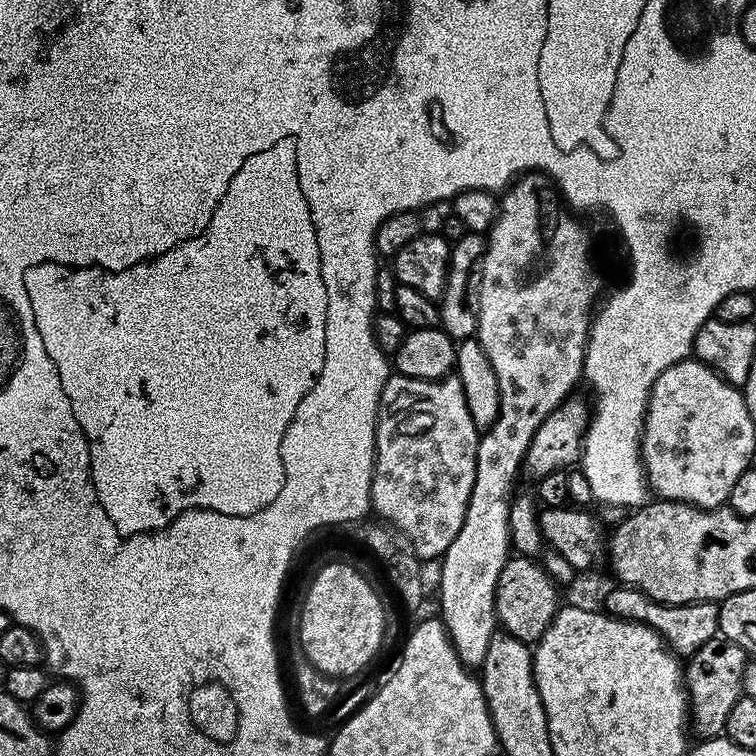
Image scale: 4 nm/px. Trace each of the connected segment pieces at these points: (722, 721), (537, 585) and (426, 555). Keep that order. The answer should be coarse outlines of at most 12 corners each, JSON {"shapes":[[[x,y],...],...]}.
{"shapes":[[[717,634],[682,671],[690,728],[725,735],[750,657]],[[513,555],[498,574],[499,627],[535,645],[556,617],[543,563]],[[389,375],[371,511],[421,561],[466,518],[462,382]]]}

